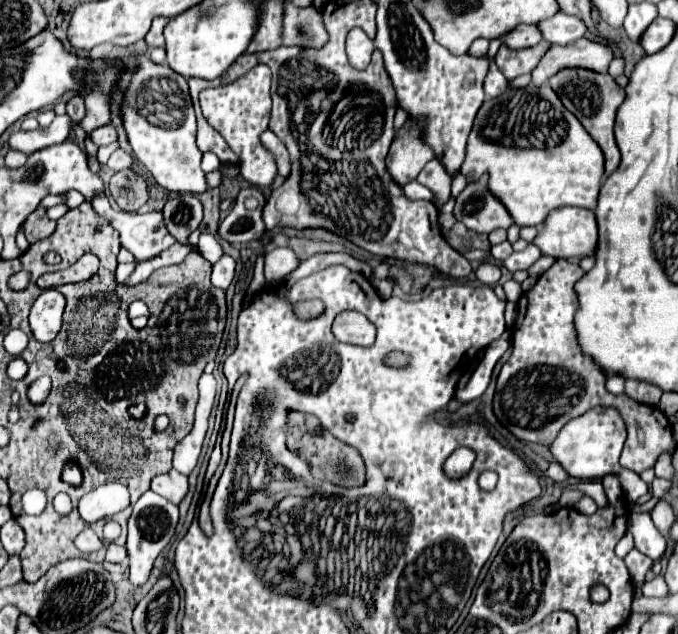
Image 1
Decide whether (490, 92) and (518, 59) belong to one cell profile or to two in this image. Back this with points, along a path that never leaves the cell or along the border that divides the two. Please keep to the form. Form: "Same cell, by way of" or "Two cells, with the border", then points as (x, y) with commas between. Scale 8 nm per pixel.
Two cells, with the border (494, 61), (495, 64), (499, 67), (499, 70), (501, 70), (501, 72), (503, 72), (503, 74), (510, 81)

